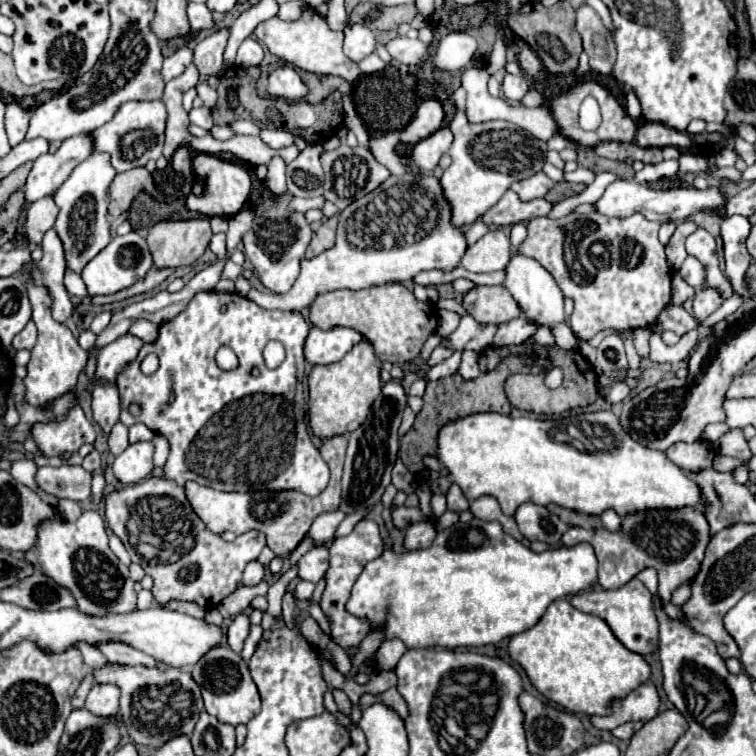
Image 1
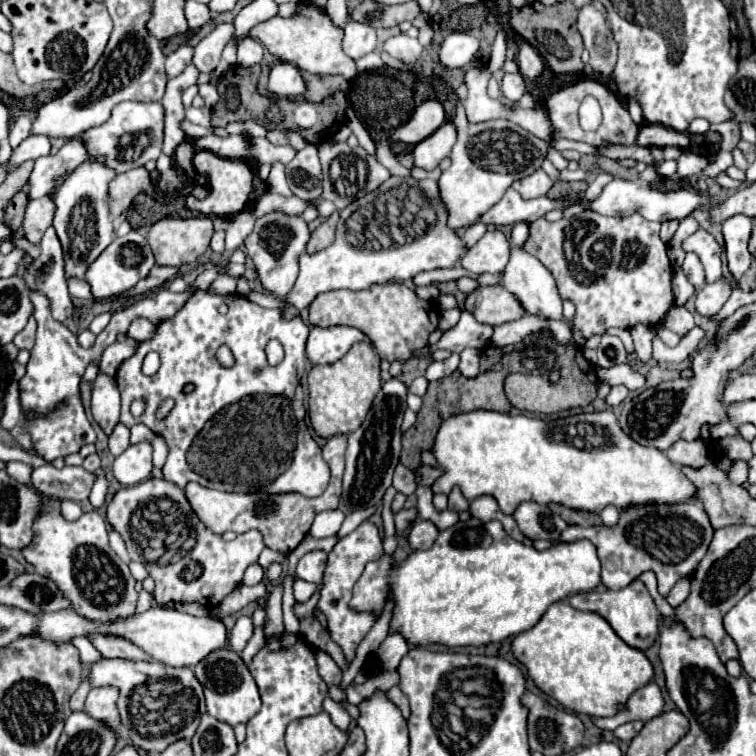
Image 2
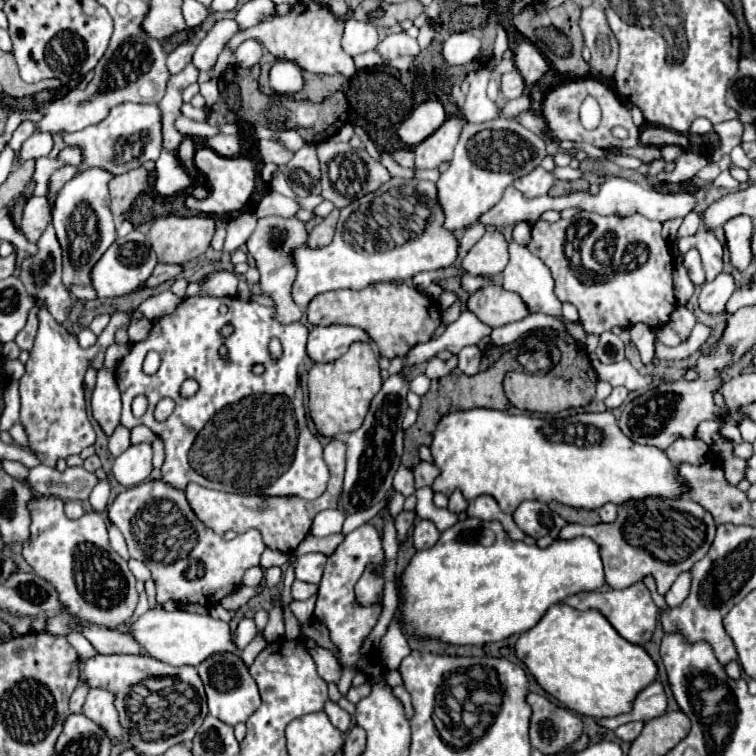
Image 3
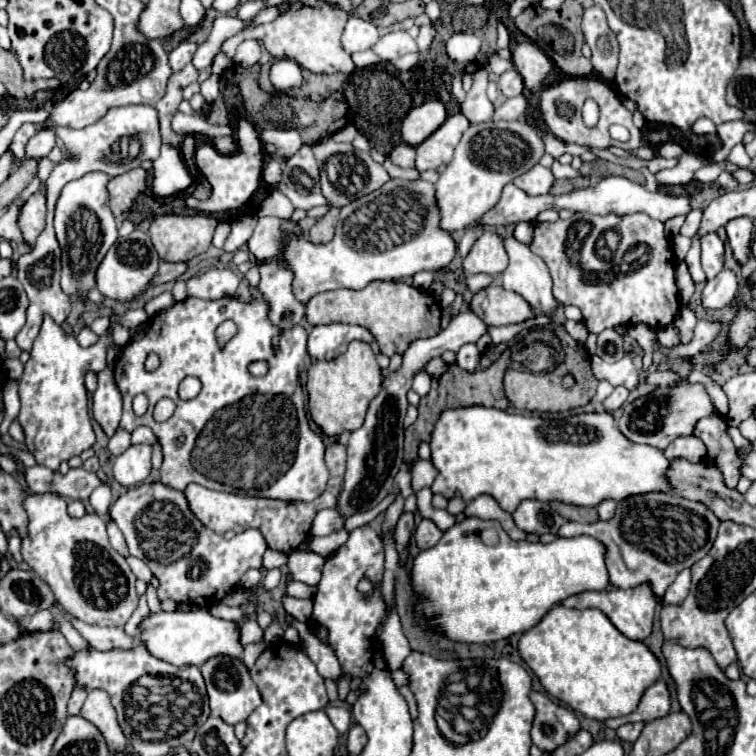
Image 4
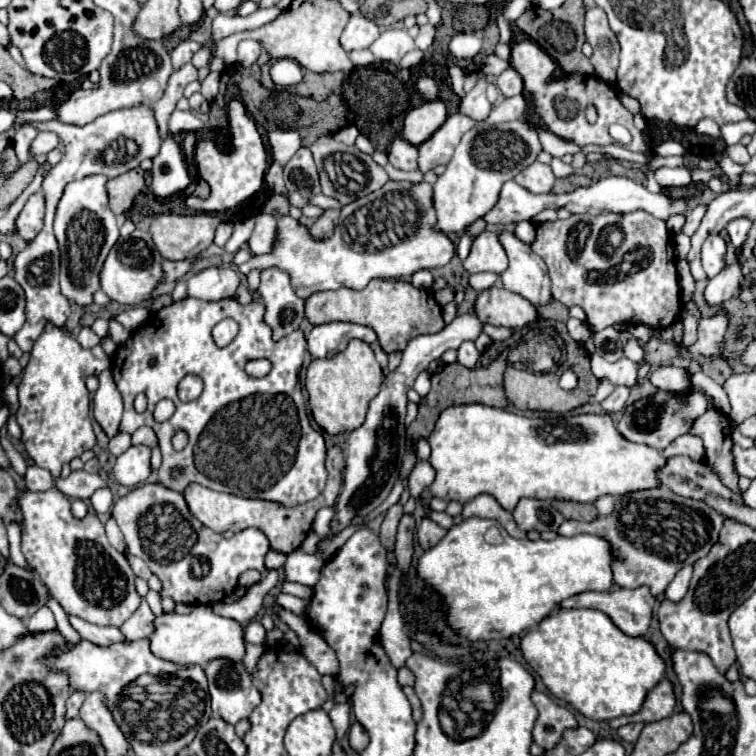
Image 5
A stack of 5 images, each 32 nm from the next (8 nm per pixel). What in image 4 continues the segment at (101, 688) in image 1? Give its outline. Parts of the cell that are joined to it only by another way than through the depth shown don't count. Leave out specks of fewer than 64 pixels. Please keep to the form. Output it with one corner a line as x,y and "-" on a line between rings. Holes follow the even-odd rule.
104,690
88,692
88,698
82,706
82,716
100,728
112,752
126,752
126,738
122,734
122,728
118,726
116,710
110,704
110,696

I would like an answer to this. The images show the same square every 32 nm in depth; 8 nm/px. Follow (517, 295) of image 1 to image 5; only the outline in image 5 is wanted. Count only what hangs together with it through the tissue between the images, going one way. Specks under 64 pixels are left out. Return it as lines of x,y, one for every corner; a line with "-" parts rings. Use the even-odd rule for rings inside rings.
502,232
500,242
510,258
510,266
500,274
504,288
524,296
536,308
550,304
550,276
544,260
528,244
516,240
512,232

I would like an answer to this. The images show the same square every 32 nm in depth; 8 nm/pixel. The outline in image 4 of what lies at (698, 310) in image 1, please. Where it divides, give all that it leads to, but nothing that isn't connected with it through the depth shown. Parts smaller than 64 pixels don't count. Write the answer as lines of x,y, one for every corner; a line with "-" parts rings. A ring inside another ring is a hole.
722,270
714,280
706,282
702,290
702,306
704,310
720,310
734,298
736,292
738,292
736,272

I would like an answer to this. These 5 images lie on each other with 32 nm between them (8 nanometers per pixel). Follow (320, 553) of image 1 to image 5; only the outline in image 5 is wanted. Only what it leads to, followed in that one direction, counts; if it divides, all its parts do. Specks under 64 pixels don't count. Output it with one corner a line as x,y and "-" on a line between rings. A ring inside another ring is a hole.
298,548
288,554
288,560
284,564
286,580
314,586
320,580
322,566
324,566
324,560
318,554
306,554

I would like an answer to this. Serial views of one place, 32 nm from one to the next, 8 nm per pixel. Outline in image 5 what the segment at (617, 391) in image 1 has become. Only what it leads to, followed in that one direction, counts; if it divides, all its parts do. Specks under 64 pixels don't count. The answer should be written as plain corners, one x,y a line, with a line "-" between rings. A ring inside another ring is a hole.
616,386
614,392
602,402
604,412
612,414
612,412
620,412
620,410
624,410
626,400
628,400
628,394
630,394
630,390
628,390
626,386

